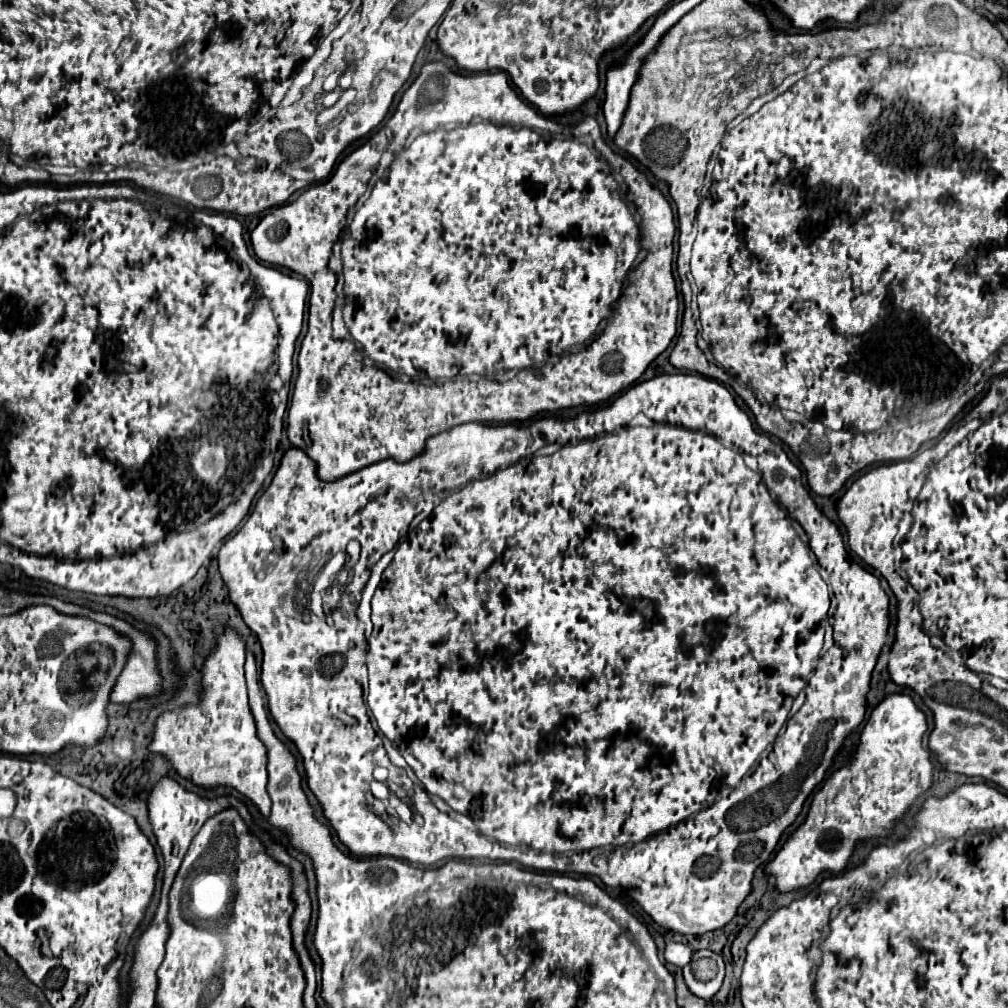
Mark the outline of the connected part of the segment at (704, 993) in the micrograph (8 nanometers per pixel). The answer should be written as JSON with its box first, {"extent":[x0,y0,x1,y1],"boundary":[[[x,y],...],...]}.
{"extent":[683,950,725,1000],"boundary":[[[697,950],[683,968],[683,978],[695,996],[709,1000],[709,996],[721,988],[725,978],[723,958],[711,950]]]}

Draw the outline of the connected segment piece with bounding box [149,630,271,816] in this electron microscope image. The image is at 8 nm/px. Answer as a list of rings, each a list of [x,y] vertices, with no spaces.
[[[227,630],[217,640],[217,650],[205,660],[205,692],[201,696],[201,704],[163,712],[161,718],[157,718],[153,744],[149,748],[157,754],[165,754],[183,778],[205,788],[227,786],[237,790],[253,800],[263,816],[269,816],[271,800],[267,794],[267,756],[265,746],[255,734],[255,722],[247,704],[243,664],[245,642],[237,632]]]

